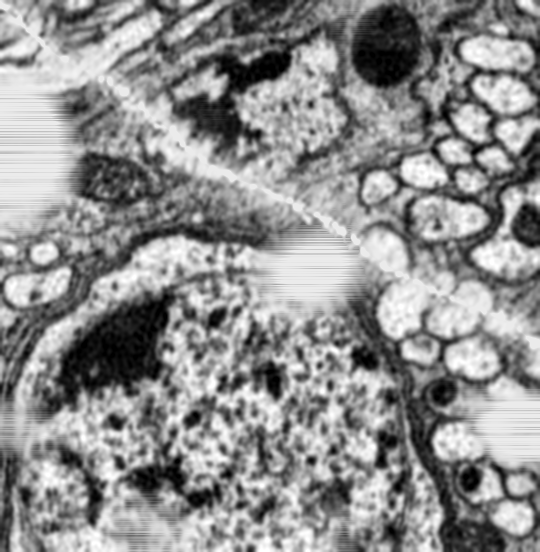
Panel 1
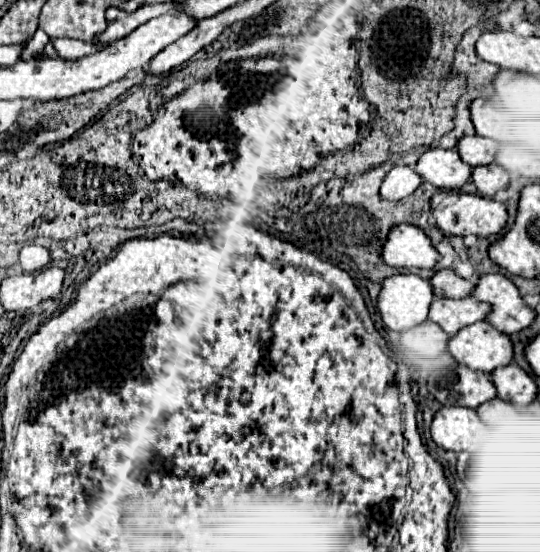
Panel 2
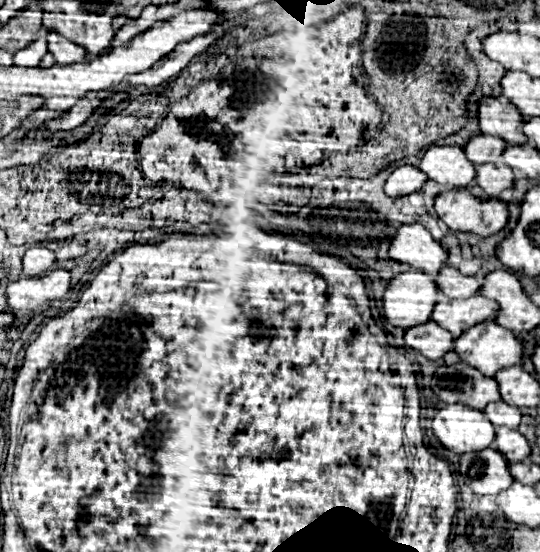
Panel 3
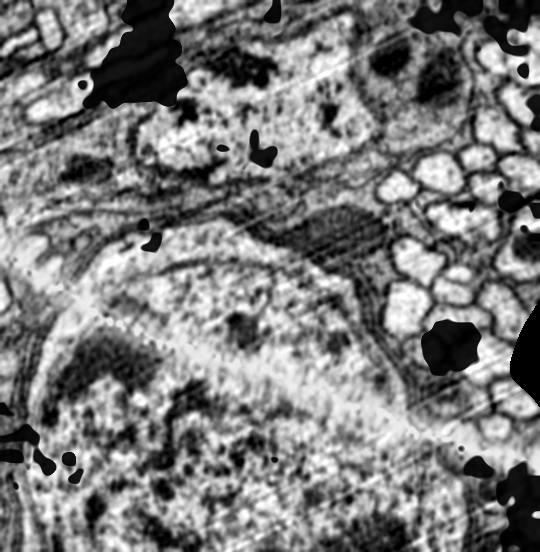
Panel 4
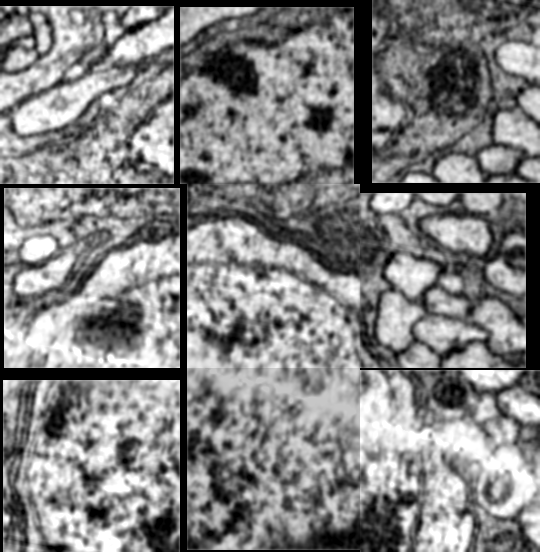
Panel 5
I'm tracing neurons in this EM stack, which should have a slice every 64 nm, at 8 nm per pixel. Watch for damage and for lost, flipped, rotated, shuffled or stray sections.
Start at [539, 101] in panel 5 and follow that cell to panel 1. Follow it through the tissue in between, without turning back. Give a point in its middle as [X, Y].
[506, 95]

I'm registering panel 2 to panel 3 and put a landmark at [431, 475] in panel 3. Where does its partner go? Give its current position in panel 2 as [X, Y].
[433, 477]

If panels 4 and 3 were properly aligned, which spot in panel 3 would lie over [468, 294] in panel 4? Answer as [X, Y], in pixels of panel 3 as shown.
[482, 288]

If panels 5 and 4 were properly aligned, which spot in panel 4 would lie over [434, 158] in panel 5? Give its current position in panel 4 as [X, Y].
[423, 158]

